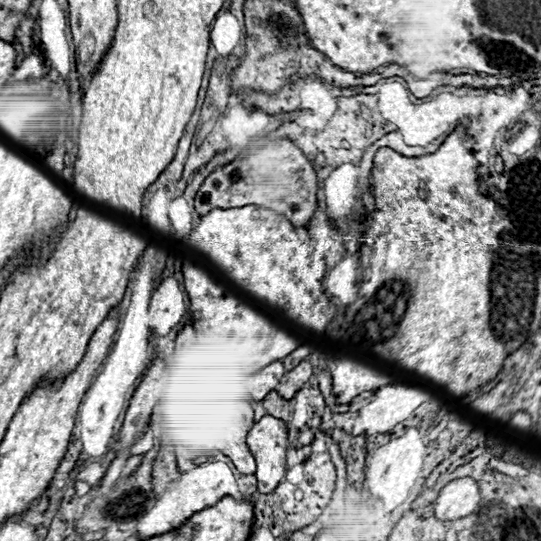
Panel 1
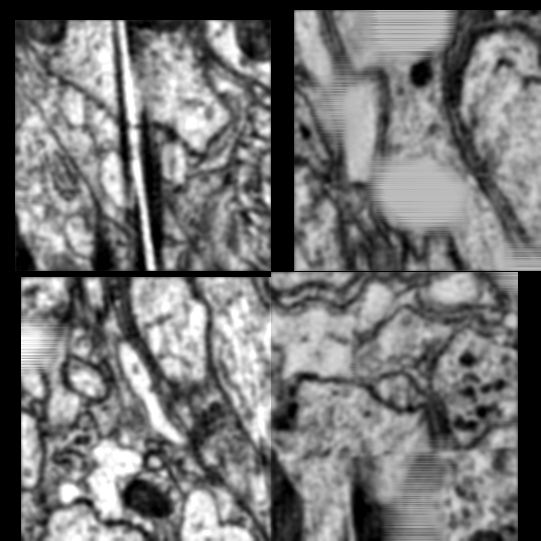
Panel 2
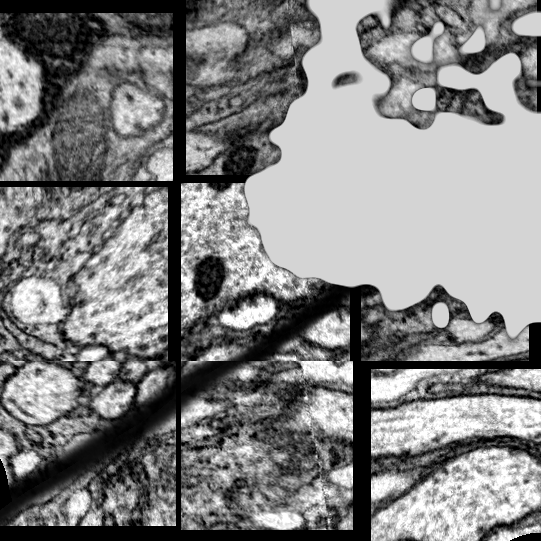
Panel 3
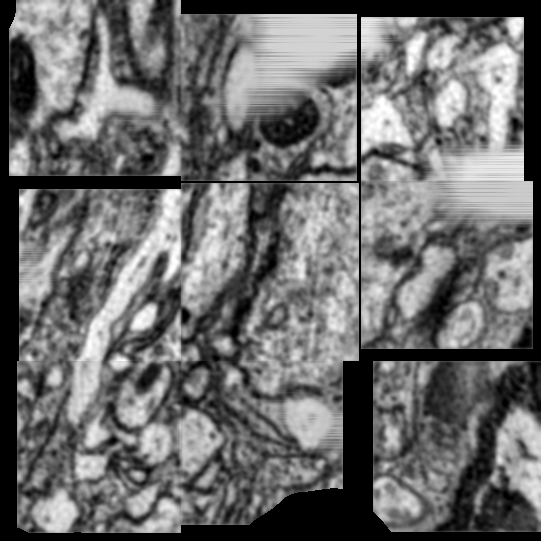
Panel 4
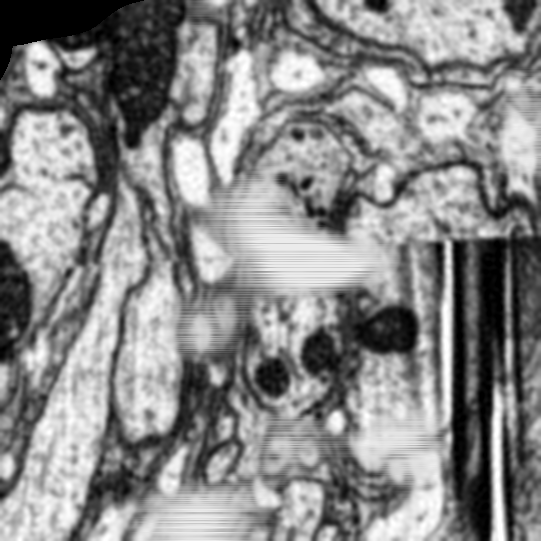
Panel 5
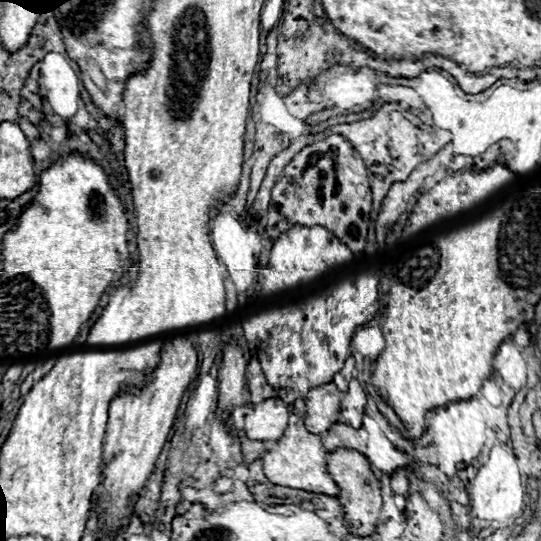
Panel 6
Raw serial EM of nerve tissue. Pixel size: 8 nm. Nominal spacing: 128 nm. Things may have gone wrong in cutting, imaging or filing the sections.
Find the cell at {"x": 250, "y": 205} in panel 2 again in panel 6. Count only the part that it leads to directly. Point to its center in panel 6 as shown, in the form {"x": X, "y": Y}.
{"x": 400, "y": 486}

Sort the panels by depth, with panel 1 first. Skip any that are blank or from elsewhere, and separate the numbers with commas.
1, 6, 2, 5, 3, 4

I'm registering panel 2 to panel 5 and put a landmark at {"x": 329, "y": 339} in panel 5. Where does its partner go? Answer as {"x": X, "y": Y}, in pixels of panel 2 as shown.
{"x": 477, "y": 540}

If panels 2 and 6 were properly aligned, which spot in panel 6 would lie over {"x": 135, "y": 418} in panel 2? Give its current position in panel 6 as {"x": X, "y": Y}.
{"x": 195, "y": 466}

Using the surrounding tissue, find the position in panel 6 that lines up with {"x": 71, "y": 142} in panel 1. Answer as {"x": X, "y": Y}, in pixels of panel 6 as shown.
{"x": 128, "y": 222}

